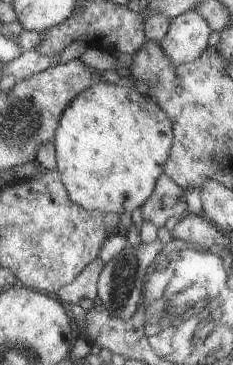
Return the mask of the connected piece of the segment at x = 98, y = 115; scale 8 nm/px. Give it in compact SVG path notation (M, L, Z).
M104 81L97 82L91 88L80 92L62 112L61 120L56 128L54 145L56 150L57 169L63 177L65 188L68 189L69 196L73 202L81 205L91 212L113 212L113 214L123 214L123 212L133 212L138 206L147 202L149 196L156 188L156 180L164 174L165 162L171 154L171 142L175 142L175 134L171 134L171 120L168 113L160 107L151 96L146 93L136 91L133 87L119 87Z

